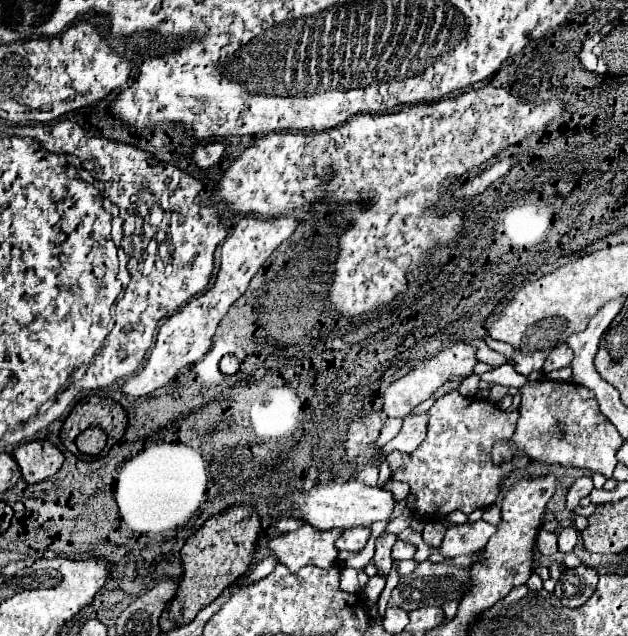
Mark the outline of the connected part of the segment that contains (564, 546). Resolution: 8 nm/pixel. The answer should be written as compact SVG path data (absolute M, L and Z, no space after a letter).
M572 526L564 528L558 534L558 550L560 552L572 552L572 548L576 546L576 540L578 540L578 532Z

